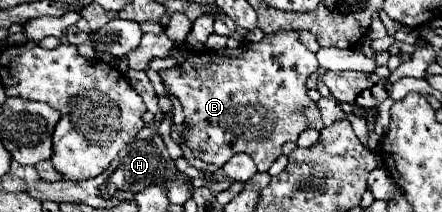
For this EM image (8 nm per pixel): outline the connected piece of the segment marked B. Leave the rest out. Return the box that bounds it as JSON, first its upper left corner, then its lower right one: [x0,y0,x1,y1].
[160,31,322,171]

